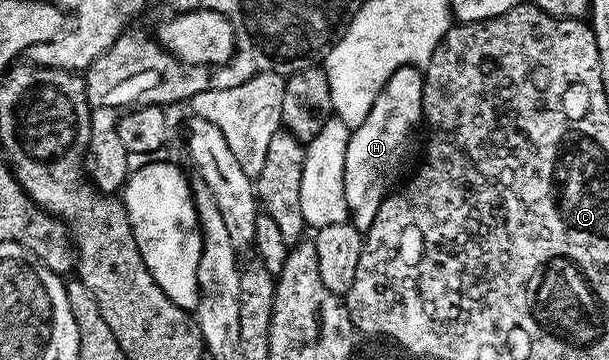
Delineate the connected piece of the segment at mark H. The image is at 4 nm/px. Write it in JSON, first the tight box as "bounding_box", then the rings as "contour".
{"bounding_box":[344,66,423,232],"contour":[[[401,66],[399,70],[392,72],[380,96],[376,96],[372,112],[368,112],[364,124],[350,131],[348,152],[344,156],[344,200],[349,221],[361,232],[365,232],[372,220],[376,220],[380,204],[399,181],[397,178],[401,176],[402,165],[410,154],[414,133],[418,126],[420,130],[423,125],[423,77],[423,71],[416,66]]]}

